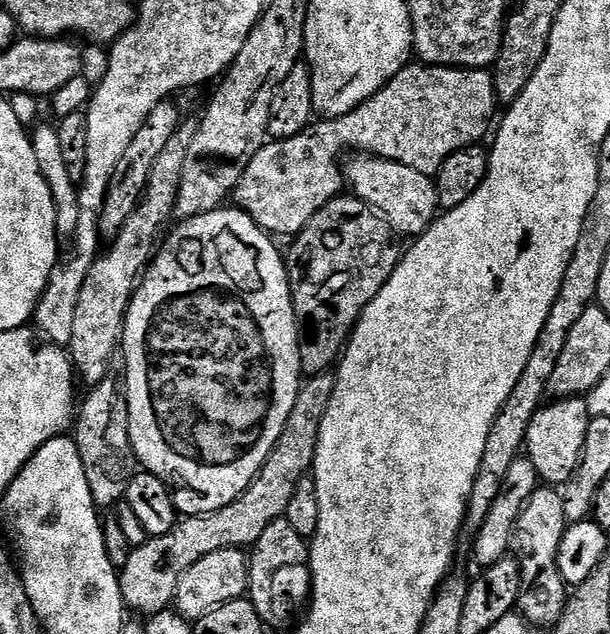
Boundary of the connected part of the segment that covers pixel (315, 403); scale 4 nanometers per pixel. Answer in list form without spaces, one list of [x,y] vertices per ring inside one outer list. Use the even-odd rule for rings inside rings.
[[[331,372],[309,377],[301,384],[298,399],[294,399],[294,411],[290,411],[290,419],[286,419],[286,427],[282,427],[278,443],[270,451],[259,475],[249,483],[238,500],[218,511],[197,517],[185,516],[177,520],[176,526],[166,535],[149,537],[146,543],[133,548],[130,559],[126,559],[126,567],[118,573],[122,599],[131,612],[132,609],[136,612],[133,614],[150,618],[165,612],[176,600],[178,579],[182,579],[182,575],[186,575],[198,559],[219,549],[251,547],[270,523],[283,518],[298,483],[312,472],[322,419],[335,386],[336,378]]]

